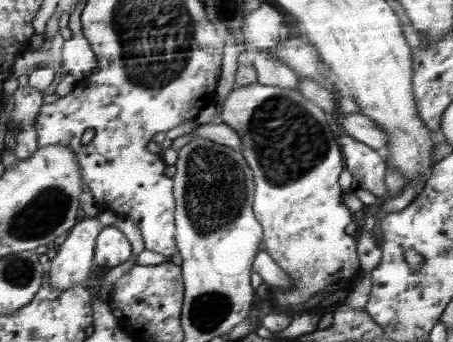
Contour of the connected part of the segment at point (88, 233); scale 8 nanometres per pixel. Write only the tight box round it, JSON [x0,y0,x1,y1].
[48,216,102,289]

